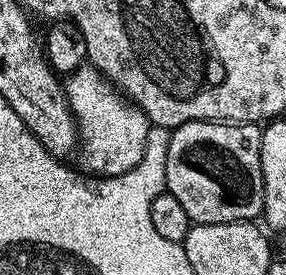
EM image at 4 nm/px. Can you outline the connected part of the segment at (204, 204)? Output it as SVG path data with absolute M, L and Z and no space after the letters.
M188 121L172 130L163 168L165 189L187 211L193 225L253 221L265 208L261 131L257 123Z

